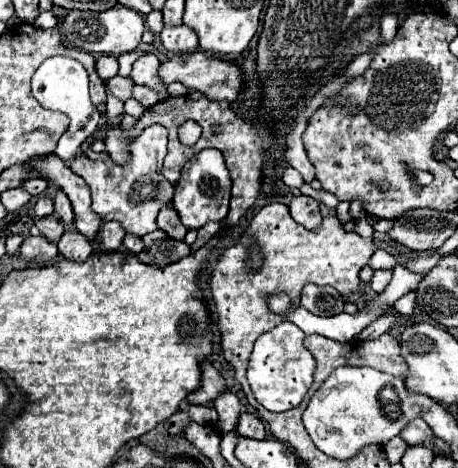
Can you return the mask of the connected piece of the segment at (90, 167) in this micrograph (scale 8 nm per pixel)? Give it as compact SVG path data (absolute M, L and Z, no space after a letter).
M153 124L143 130L143 138L137 138L133 142L129 164L117 166L113 162L95 162L81 154L71 162L71 170L89 184L93 194L93 212L97 212L103 222L117 220L127 234L145 236L157 230L157 212L163 204L171 202L173 198L173 186L161 174L165 152L167 130L161 124Z

